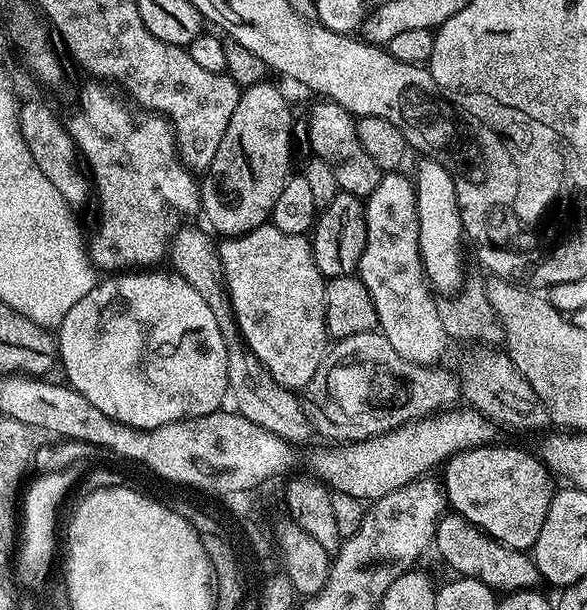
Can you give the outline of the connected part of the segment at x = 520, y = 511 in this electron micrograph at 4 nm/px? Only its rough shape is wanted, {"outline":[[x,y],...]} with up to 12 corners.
{"outline":[[519,447],[452,455],[454,514],[527,553],[553,475]]}

